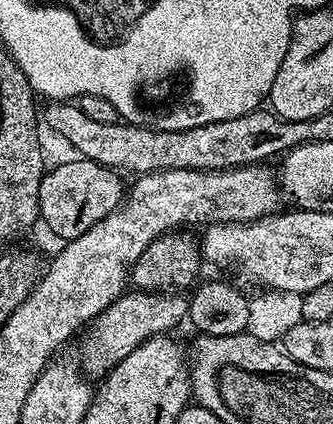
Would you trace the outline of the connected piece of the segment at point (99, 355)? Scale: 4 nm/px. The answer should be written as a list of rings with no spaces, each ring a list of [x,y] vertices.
[[[125,292],[83,331],[79,365],[87,375],[103,376],[147,338],[163,335],[171,326],[183,323],[187,312],[188,298],[180,292]]]

